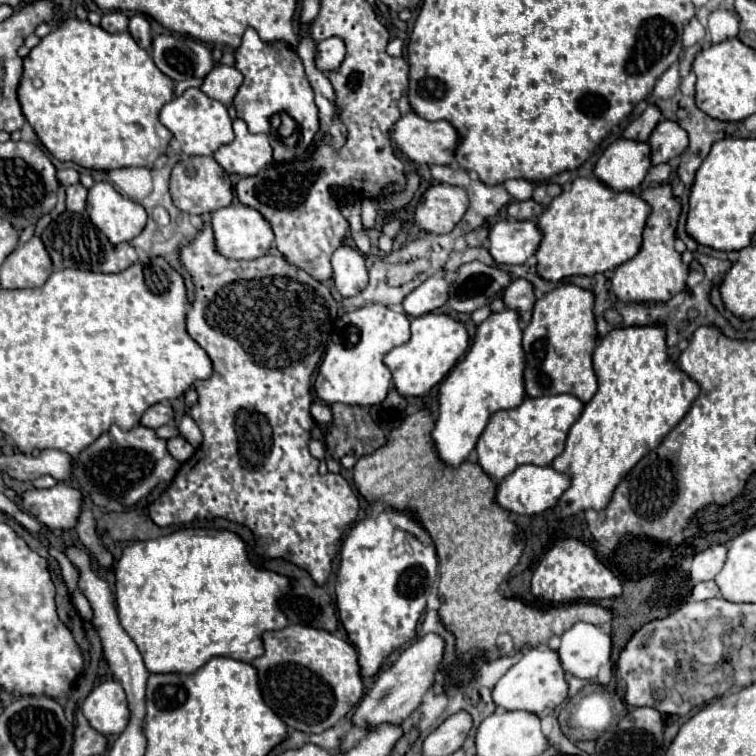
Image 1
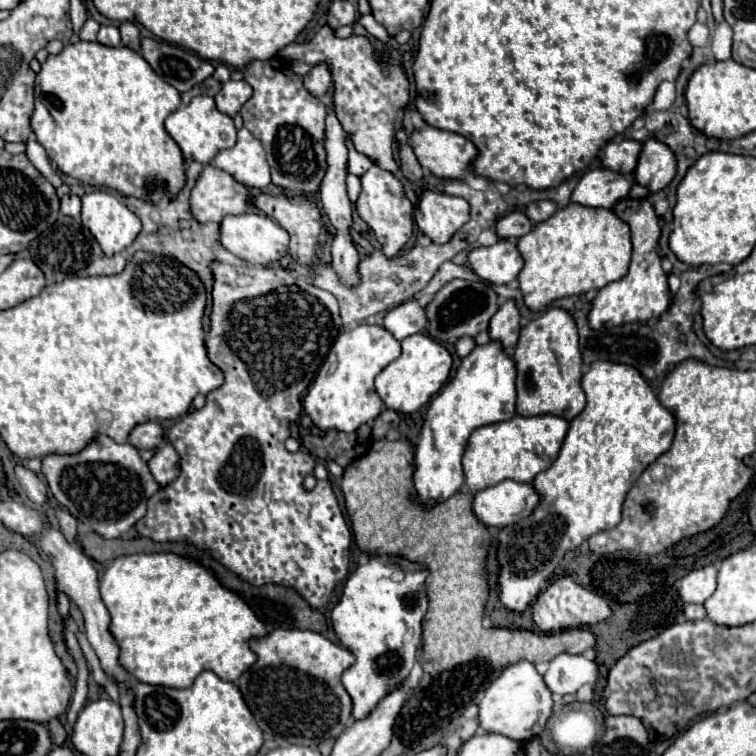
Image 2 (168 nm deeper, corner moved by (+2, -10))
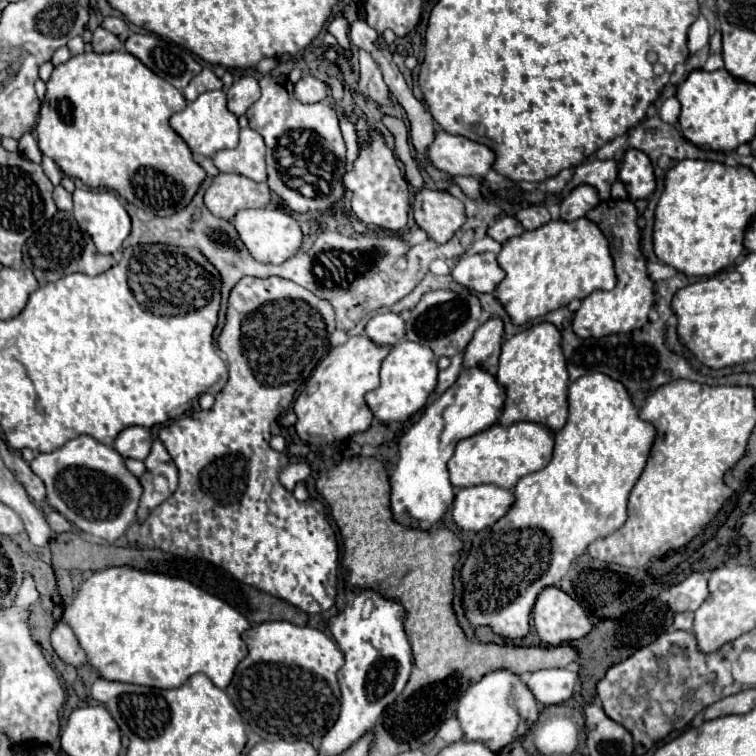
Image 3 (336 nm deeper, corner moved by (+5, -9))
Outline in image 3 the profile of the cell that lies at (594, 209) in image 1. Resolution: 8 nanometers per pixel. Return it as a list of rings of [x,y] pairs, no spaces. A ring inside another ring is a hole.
[[[586,216],[572,222],[550,220],[536,230],[510,238],[504,242],[498,262],[506,278],[500,282],[496,298],[504,304],[514,324],[526,324],[550,310],[566,306],[574,298],[582,300],[594,290],[612,290],[616,286],[610,242],[596,222]]]

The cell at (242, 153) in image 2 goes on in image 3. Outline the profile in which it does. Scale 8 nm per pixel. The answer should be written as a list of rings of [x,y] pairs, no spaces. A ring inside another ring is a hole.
[[[252,128],[240,130],[240,142],[234,150],[220,150],[214,156],[214,166],[220,172],[242,174],[254,182],[266,182],[264,140]]]

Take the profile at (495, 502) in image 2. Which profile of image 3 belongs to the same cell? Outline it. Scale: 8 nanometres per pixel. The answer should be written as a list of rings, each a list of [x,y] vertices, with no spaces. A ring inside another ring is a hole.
[[[496,484],[460,488],[454,498],[452,516],[460,528],[480,532],[506,516],[514,502],[514,492]]]

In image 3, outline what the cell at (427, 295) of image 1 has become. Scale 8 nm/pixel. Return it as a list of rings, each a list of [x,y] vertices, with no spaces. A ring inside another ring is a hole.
[[[382,312],[370,318],[366,324],[366,336],[378,344],[394,346],[406,338],[406,322],[396,312]]]

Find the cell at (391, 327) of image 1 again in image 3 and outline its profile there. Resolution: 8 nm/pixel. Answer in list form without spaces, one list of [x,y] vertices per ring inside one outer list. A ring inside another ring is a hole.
[[[364,334],[350,336],[344,344],[328,352],[328,356],[316,366],[314,374],[294,402],[294,412],[298,416],[296,432],[306,444],[336,444],[340,440],[348,440],[356,432],[364,432],[370,426],[374,414],[368,408],[364,394],[378,386],[378,372],[388,352],[388,346],[376,344]]]

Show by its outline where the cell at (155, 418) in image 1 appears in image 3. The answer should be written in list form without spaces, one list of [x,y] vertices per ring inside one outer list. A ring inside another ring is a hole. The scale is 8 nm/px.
[[[130,426],[122,430],[114,442],[114,448],[124,458],[138,458],[138,460],[144,460],[150,454],[150,446],[152,446],[152,434],[144,426]]]

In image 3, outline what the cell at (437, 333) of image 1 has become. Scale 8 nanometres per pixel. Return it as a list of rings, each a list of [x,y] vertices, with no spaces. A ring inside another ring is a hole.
[[[402,340],[396,346],[392,346],[390,354],[384,358],[380,368],[380,386],[366,394],[366,404],[380,422],[384,424],[402,422],[426,404],[428,396],[436,388],[436,382],[438,382],[438,358],[434,356],[434,352],[418,342]]]

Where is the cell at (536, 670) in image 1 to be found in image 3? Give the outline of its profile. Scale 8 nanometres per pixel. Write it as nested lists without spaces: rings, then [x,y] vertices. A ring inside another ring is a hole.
[[[494,670],[486,674],[480,682],[470,686],[458,702],[456,716],[464,728],[464,740],[484,742],[488,748],[498,752],[516,738],[516,728],[520,724],[520,712],[514,706],[514,688],[524,684],[522,678],[510,670]]]

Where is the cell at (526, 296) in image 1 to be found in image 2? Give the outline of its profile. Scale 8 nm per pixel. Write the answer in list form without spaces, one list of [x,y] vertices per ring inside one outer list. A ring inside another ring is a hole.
[[[505,301],[491,317],[489,337],[491,341],[499,341],[507,355],[515,351],[515,343],[519,339],[519,311],[515,307],[515,301]]]

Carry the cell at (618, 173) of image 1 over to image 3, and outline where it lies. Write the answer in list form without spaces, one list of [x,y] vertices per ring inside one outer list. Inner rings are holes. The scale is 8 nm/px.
[[[580,184],[572,188],[560,202],[560,218],[576,220],[580,216],[586,216],[598,202],[600,202],[598,190],[590,184]]]

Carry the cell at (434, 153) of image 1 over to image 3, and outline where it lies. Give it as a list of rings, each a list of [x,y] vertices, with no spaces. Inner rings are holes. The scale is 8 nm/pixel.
[[[444,130],[436,132],[434,142],[426,150],[426,158],[434,168],[450,176],[472,176],[478,180],[486,176],[494,162],[494,154],[488,146]]]

